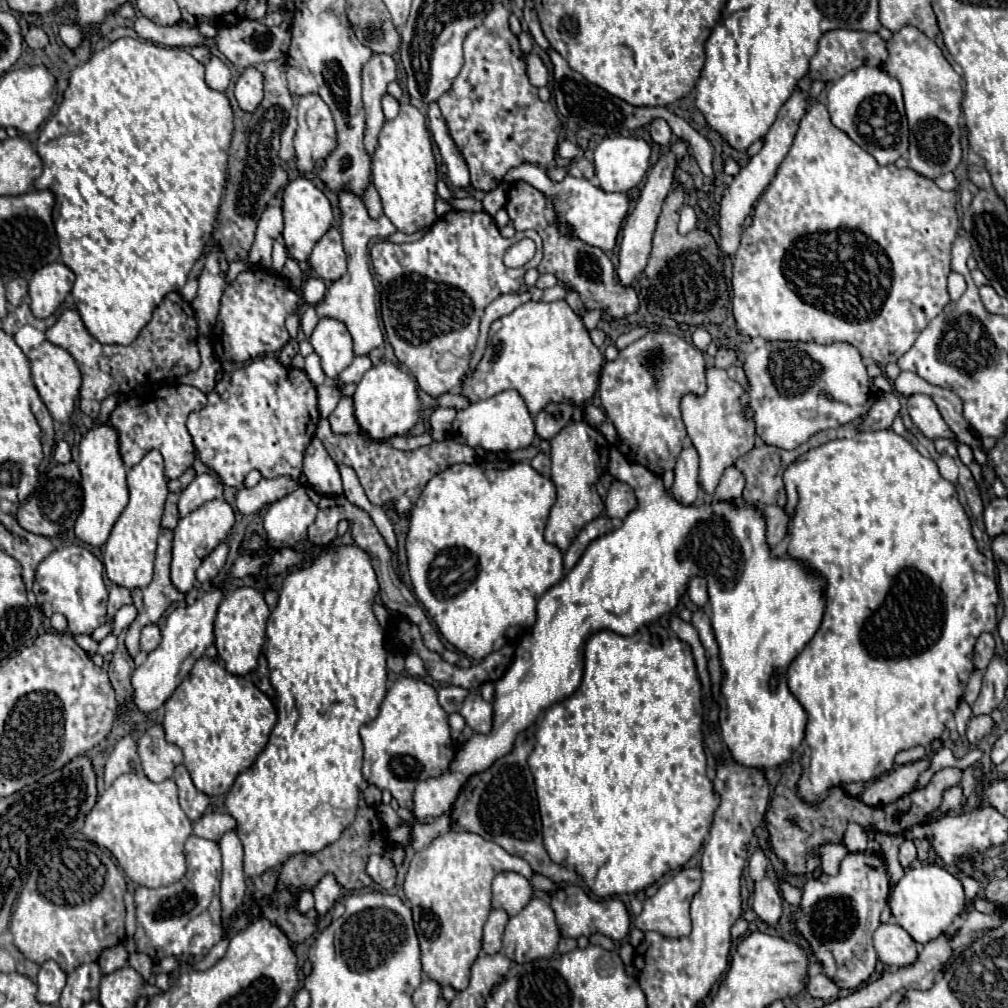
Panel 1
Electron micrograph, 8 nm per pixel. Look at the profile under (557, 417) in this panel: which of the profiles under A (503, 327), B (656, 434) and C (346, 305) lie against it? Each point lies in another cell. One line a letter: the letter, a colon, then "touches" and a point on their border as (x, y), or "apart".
A: touches (554, 402)
B: apart
C: apart

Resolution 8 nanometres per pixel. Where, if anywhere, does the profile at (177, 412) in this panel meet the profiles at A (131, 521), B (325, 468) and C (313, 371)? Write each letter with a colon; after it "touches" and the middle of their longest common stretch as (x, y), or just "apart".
A: touches (162, 459)
B: apart
C: apart

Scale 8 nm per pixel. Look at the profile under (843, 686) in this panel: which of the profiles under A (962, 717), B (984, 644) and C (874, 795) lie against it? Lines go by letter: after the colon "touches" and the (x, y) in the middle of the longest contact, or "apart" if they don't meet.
A: touches (955, 710)
B: touches (974, 647)
C: touches (881, 775)

